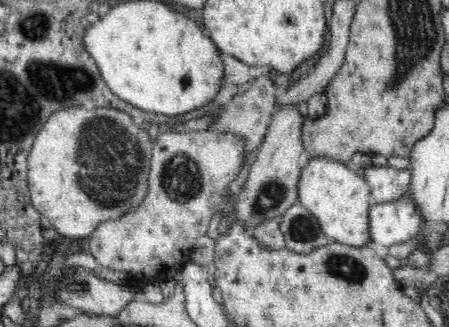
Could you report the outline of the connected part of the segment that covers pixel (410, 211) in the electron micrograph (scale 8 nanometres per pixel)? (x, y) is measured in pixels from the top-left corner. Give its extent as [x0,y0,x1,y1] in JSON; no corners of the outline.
[370,196,423,247]

